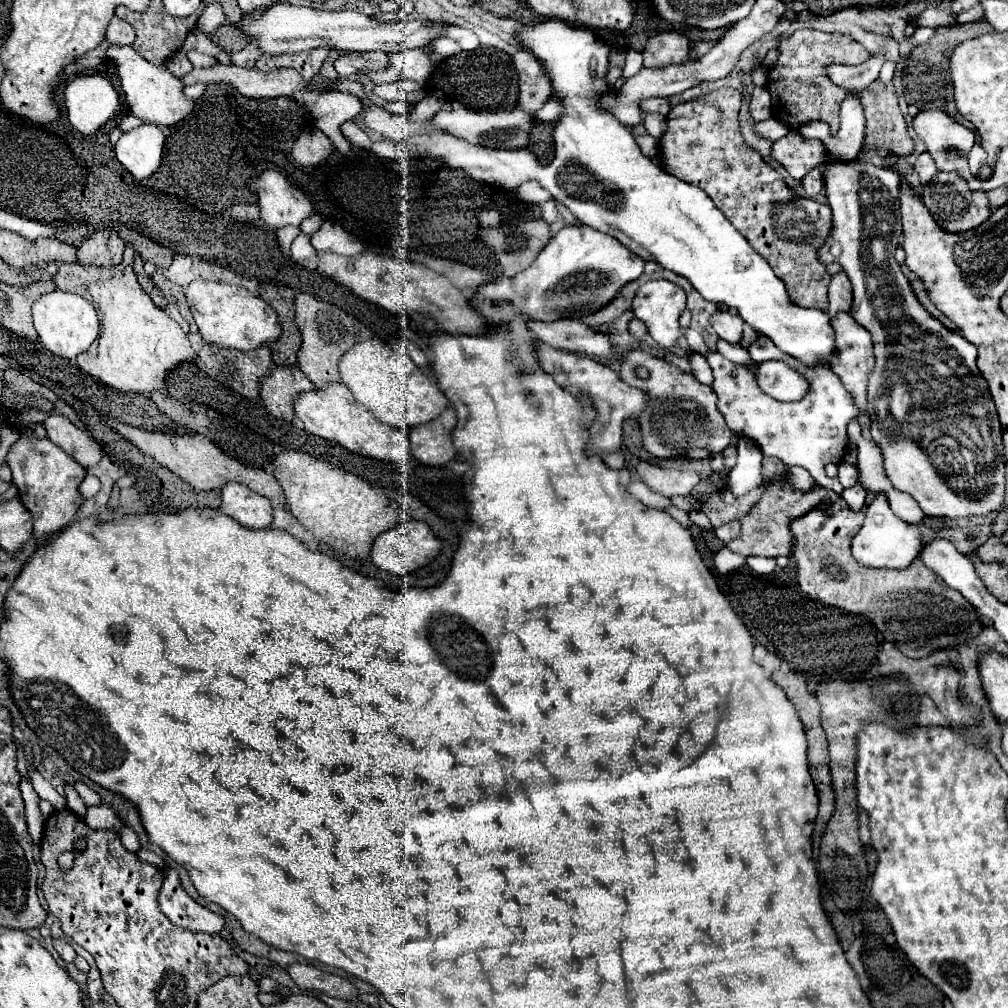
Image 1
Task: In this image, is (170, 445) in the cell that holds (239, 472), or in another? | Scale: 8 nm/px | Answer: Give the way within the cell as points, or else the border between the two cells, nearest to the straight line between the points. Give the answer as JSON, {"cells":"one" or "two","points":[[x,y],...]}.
{"cells":"one","points":[[220,470],[172,452]]}

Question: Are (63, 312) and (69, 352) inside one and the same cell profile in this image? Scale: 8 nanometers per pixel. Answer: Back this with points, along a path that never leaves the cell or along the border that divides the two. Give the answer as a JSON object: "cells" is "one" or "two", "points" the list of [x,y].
{"cells":"one","points":[[64,333]]}

